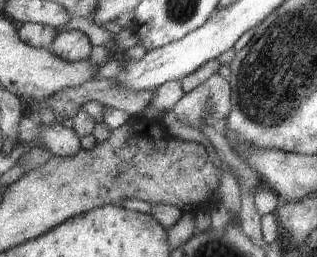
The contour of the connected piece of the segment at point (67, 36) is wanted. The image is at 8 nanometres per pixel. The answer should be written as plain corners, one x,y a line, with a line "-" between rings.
70,30
58,34
49,50
54,52
58,58
73,62
89,59
92,53
92,44
84,32

